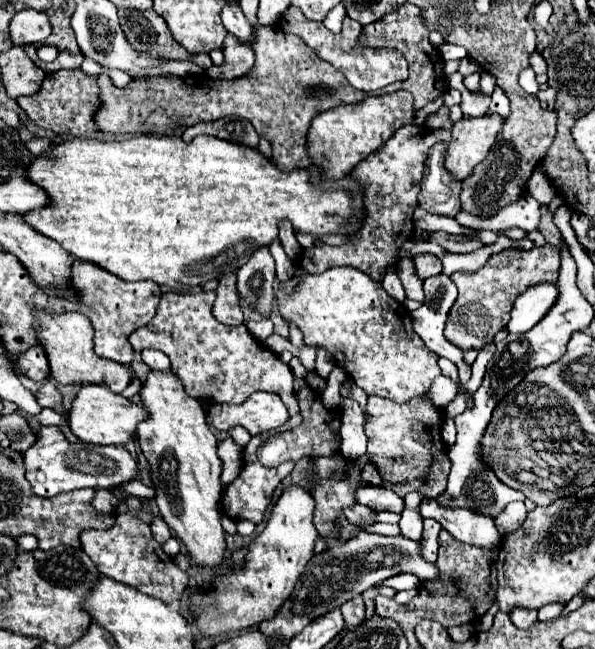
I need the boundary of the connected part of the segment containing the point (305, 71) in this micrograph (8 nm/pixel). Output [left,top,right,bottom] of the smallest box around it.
[95,26,361,172]

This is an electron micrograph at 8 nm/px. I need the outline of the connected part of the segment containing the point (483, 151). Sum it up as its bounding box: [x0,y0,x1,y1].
[445,116,501,182]

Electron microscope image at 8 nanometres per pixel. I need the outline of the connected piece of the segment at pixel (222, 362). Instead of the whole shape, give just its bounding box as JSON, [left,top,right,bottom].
[129,292,302,433]

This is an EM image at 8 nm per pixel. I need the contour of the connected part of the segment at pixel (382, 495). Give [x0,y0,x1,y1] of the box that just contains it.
[355,486,405,514]

